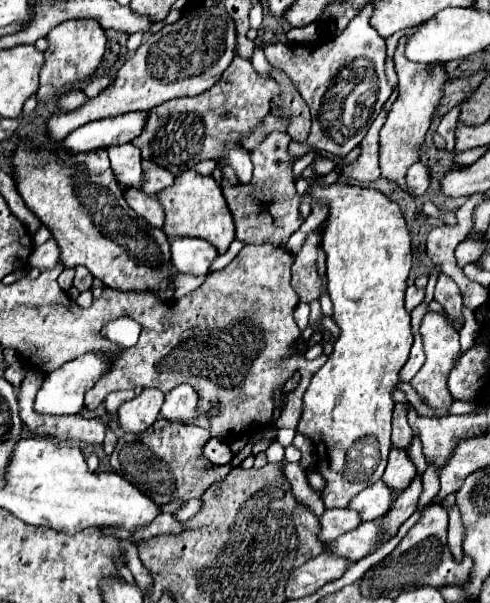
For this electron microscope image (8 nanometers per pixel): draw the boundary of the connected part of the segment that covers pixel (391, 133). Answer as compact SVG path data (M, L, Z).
M404 36L398 40L394 64L398 74L398 98L392 104L386 122L380 130L380 170L384 178L394 180L400 188L406 190L406 170L422 156L420 146L432 124L432 112L436 110L440 96L444 94L444 82L448 80L448 74L442 64L412 64L404 56Z

